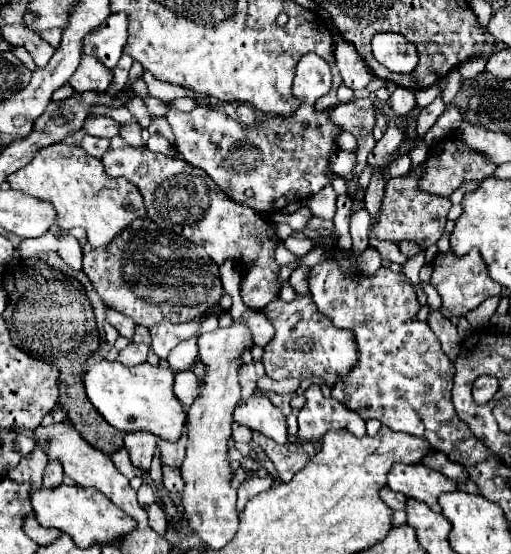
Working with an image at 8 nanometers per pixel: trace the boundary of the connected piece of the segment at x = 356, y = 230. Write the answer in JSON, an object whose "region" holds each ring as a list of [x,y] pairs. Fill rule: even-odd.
{"region":[[[367,210],[355,212],[351,216],[351,228],[349,230],[351,230],[351,238],[353,238],[353,252],[357,256],[369,246],[369,238],[367,238],[369,226],[371,226],[371,216],[367,214]]]}

